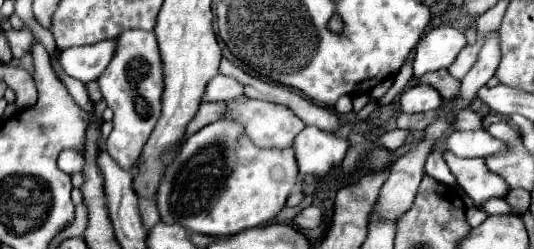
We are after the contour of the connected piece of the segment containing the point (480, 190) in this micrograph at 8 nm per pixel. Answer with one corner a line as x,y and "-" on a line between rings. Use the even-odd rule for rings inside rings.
450,151
442,153
446,165
456,175
458,185
468,193
468,197
480,207
484,201
492,197
506,197
508,183
496,173
492,173
484,159
462,159
452,155

